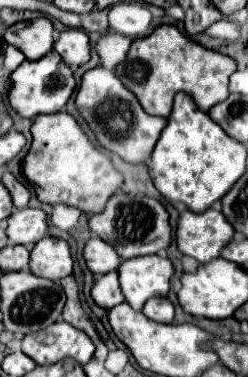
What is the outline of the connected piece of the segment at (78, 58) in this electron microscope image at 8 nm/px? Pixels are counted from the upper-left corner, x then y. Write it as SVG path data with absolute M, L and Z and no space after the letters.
M65 30L59 34L55 40L55 52L63 56L63 62L69 66L81 66L89 62L91 46L89 46L89 36L83 30Z

